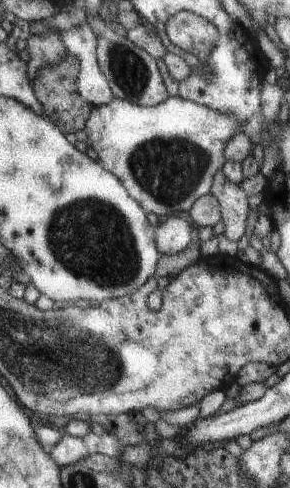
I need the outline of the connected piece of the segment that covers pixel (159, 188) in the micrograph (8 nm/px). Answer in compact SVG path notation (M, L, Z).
M179 95L169 96L154 106L114 98L108 104L93 107L84 130L101 164L122 181L130 196L147 213L155 213L158 217L187 212L202 196L210 193L216 173L226 162L226 145L237 132L242 131L231 112L220 112Z

